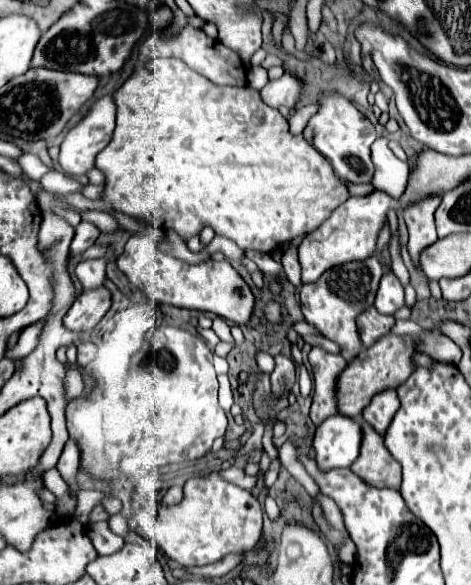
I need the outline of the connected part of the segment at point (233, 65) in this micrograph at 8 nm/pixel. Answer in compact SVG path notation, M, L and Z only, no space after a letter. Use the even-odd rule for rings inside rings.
M186 26L176 38L162 38L158 34L150 36L140 48L138 64L144 64L146 60L160 58L160 56L172 56L172 58L184 60L192 70L206 76L210 82L214 82L218 86L244 86L246 84L246 70L244 70L244 64L238 58L238 54L234 50L222 46L220 42L216 42L214 46L204 46L204 32L196 30L192 26Z

